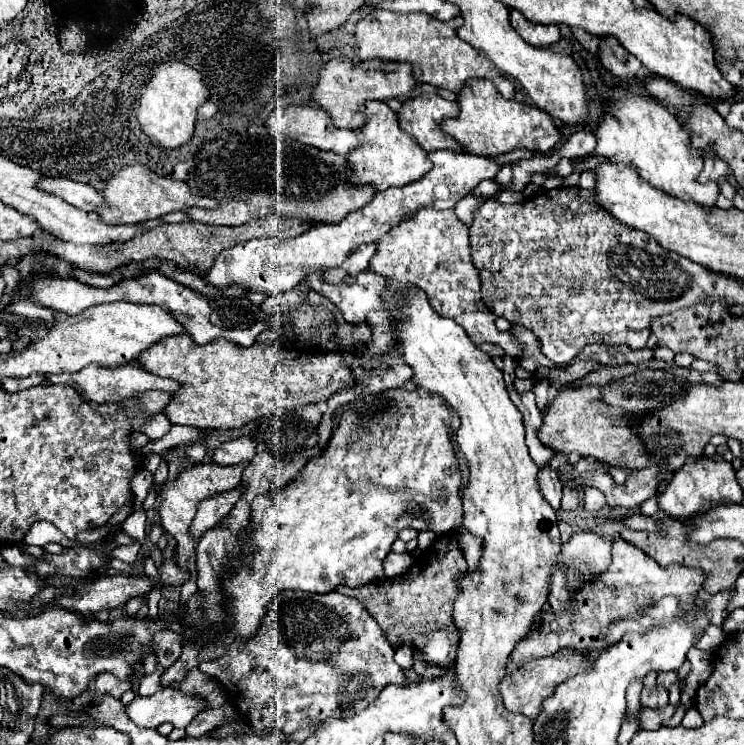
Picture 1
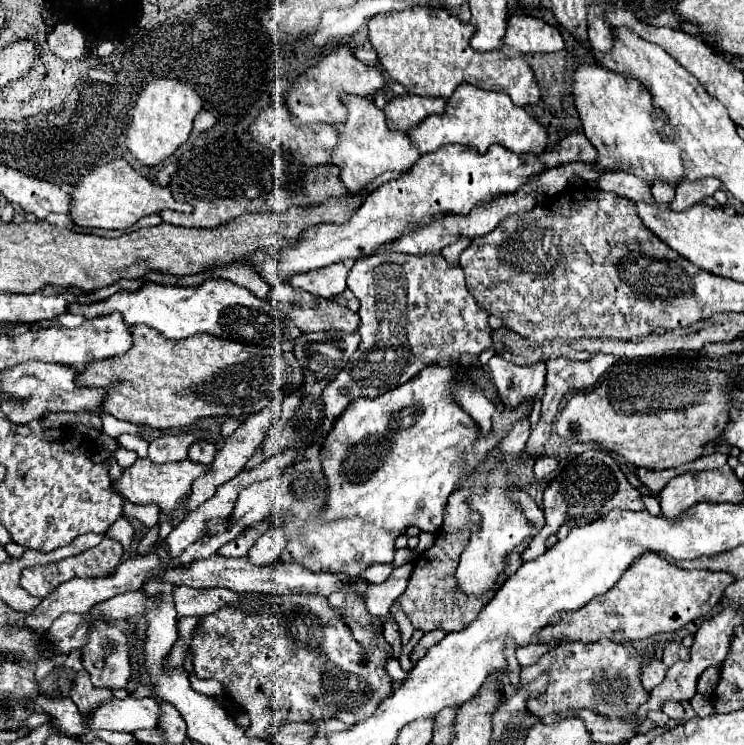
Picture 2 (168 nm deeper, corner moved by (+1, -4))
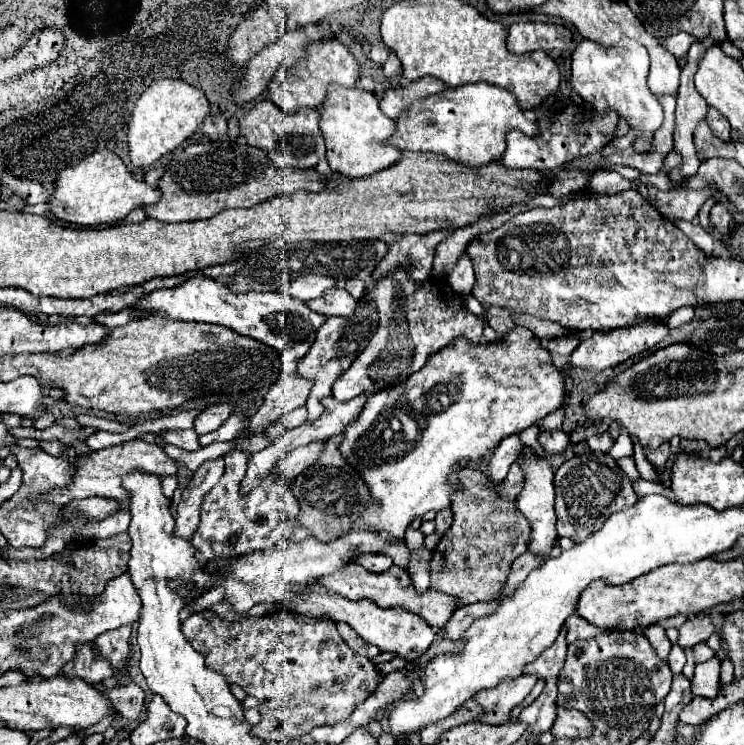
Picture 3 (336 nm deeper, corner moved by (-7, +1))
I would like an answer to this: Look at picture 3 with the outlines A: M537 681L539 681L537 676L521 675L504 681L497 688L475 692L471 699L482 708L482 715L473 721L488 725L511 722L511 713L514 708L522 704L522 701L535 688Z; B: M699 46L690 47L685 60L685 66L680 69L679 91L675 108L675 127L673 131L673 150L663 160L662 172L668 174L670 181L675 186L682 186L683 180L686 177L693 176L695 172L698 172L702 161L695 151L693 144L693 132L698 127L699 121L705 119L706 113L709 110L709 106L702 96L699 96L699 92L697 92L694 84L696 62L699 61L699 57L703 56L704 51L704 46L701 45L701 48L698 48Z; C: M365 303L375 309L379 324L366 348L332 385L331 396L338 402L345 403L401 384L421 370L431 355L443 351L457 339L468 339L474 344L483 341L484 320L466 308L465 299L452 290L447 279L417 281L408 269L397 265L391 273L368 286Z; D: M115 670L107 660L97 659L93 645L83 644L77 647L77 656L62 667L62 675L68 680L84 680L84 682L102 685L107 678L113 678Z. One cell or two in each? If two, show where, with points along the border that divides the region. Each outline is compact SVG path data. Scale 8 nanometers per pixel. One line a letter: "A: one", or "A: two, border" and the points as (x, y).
A: one
B: two, border (673, 149), (682, 157), (682, 162), (667, 173)
C: one
D: one

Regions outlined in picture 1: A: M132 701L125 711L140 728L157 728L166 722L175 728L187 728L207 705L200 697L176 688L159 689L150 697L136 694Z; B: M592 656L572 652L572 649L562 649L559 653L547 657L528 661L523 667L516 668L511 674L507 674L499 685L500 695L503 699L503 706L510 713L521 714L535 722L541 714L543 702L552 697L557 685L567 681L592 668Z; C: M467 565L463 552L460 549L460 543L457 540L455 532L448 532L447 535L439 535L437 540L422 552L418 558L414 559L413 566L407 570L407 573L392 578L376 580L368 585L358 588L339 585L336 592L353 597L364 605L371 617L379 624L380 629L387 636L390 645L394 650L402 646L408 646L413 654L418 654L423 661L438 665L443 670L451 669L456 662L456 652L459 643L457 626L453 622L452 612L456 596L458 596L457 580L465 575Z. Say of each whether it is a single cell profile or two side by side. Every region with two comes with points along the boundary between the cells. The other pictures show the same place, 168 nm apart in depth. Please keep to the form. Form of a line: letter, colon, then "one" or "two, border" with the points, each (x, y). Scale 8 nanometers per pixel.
A: one
B: one
C: one

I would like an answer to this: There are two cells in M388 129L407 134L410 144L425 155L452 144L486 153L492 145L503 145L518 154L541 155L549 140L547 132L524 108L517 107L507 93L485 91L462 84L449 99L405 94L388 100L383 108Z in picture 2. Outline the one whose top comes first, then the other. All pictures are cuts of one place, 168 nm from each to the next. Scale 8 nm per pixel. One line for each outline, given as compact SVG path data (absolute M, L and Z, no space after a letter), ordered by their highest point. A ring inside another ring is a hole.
M462 84L447 100L443 113L431 113L421 124L407 133L410 144L425 155L452 144L463 145L479 153L486 153L492 145L503 145L518 154L541 155L549 140L547 132L524 108L517 107L507 93L485 91L475 85Z
M405 94L388 100L383 108L388 129L404 134L421 124L431 113L443 113L447 99Z

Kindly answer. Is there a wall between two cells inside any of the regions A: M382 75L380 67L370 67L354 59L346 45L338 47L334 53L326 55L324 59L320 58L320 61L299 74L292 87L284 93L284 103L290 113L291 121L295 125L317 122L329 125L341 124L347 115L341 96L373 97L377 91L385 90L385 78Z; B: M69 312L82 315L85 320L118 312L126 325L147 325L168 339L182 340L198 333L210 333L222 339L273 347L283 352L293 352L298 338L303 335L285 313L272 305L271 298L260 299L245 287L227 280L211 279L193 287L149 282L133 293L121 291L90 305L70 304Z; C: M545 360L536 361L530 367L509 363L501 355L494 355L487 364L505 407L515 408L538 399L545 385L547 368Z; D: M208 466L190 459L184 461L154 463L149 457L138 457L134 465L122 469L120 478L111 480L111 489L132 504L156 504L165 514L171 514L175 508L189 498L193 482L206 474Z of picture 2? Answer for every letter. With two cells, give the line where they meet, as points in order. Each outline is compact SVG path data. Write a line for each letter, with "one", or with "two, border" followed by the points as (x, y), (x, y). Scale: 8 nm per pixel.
A: one
B: one
C: one
D: one

